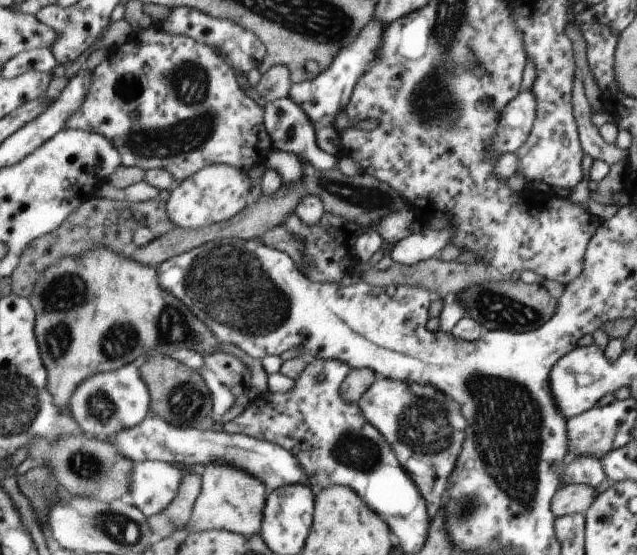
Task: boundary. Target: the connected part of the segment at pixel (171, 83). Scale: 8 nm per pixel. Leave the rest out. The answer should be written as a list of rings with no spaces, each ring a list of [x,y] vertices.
[[[156,25],[145,29],[136,29],[129,35],[124,44],[110,49],[105,61],[102,61],[92,72],[88,96],[85,98],[85,102],[81,104],[81,107],[67,120],[65,128],[77,128],[78,130],[105,134],[111,141],[114,141],[117,149],[122,153],[123,166],[139,166],[147,171],[165,168],[174,175],[178,184],[213,164],[232,165],[242,170],[253,167],[253,165],[266,165],[268,155],[275,149],[266,126],[265,108],[260,107],[255,99],[251,99],[249,95],[243,93],[243,89],[239,87],[237,77],[235,77],[236,71],[233,71],[233,68],[206,43],[198,42],[189,36],[168,34],[163,31],[162,27]]]

